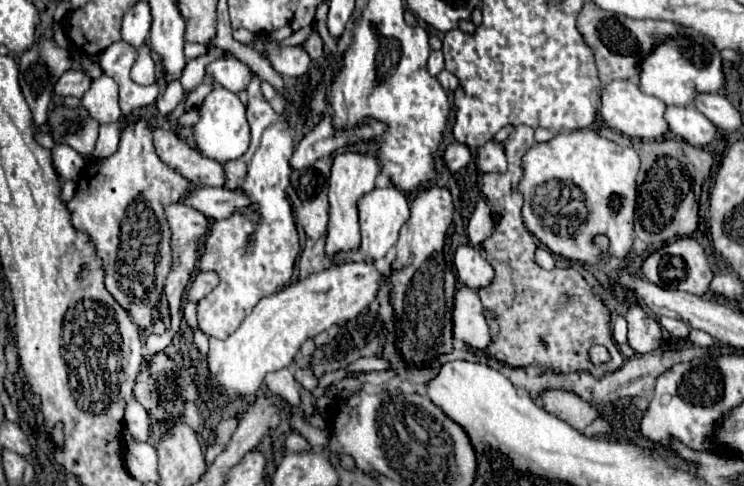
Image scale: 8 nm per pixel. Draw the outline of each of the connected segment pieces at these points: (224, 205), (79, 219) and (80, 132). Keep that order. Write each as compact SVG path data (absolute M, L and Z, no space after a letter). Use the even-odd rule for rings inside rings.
M204 186L188 194L182 202L204 212L210 220L224 220L248 204L248 200L244 200L244 192L232 192L224 186Z
M140 118L136 122L128 122L124 124L122 132L120 132L120 144L118 150L100 160L100 162L92 162L86 164L80 178L78 178L78 190L74 194L74 198L68 202L68 210L72 212L72 224L78 230L84 230L94 242L96 242L96 250L100 254L100 258L104 260L104 268L106 268L106 288L108 292L132 314L134 322L140 328L148 328L154 320L154 308L158 308L158 298L162 294L164 288L164 280L172 268L172 232L168 232L168 220L164 220L164 206L180 202L188 192L192 192L192 188L200 188L196 184L192 184L190 180L184 180L184 176L180 176L180 172L176 172L174 168L168 168L168 164L164 164L160 160L160 156L156 156L154 144L152 144L152 126L146 118ZM146 268L152 270L152 288L146 290L146 294L140 298L136 298L132 294L130 288L124 288L124 276L132 276L132 274L140 274Z
M58 106L50 112L48 122L54 126L54 142L68 144L82 156L92 154L96 140L98 140L98 128L100 124L88 116L82 108L64 108Z

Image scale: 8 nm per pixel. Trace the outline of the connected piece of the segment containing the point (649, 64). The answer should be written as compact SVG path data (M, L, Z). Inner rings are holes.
M688 30L688 36L668 36L668 40L656 42L656 48L652 48L652 52L640 60L638 68L640 90L664 100L666 104L692 106L698 92L718 92L724 86L720 52L696 30Z

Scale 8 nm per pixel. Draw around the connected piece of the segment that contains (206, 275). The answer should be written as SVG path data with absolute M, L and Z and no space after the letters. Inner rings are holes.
M200 272L200 274L192 280L192 284L190 284L190 288L188 288L188 300L196 300L196 302L198 302L198 300L204 298L208 292L212 292L218 282L220 282L220 278L216 276L216 272Z

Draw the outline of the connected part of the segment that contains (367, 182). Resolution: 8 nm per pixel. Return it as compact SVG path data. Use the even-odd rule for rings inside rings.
M340 152L334 156L332 176L330 176L330 222L328 222L328 238L326 238L326 254L332 256L340 250L352 250L360 246L360 230L358 230L358 198L374 188L376 176L380 174L380 160L372 152Z

